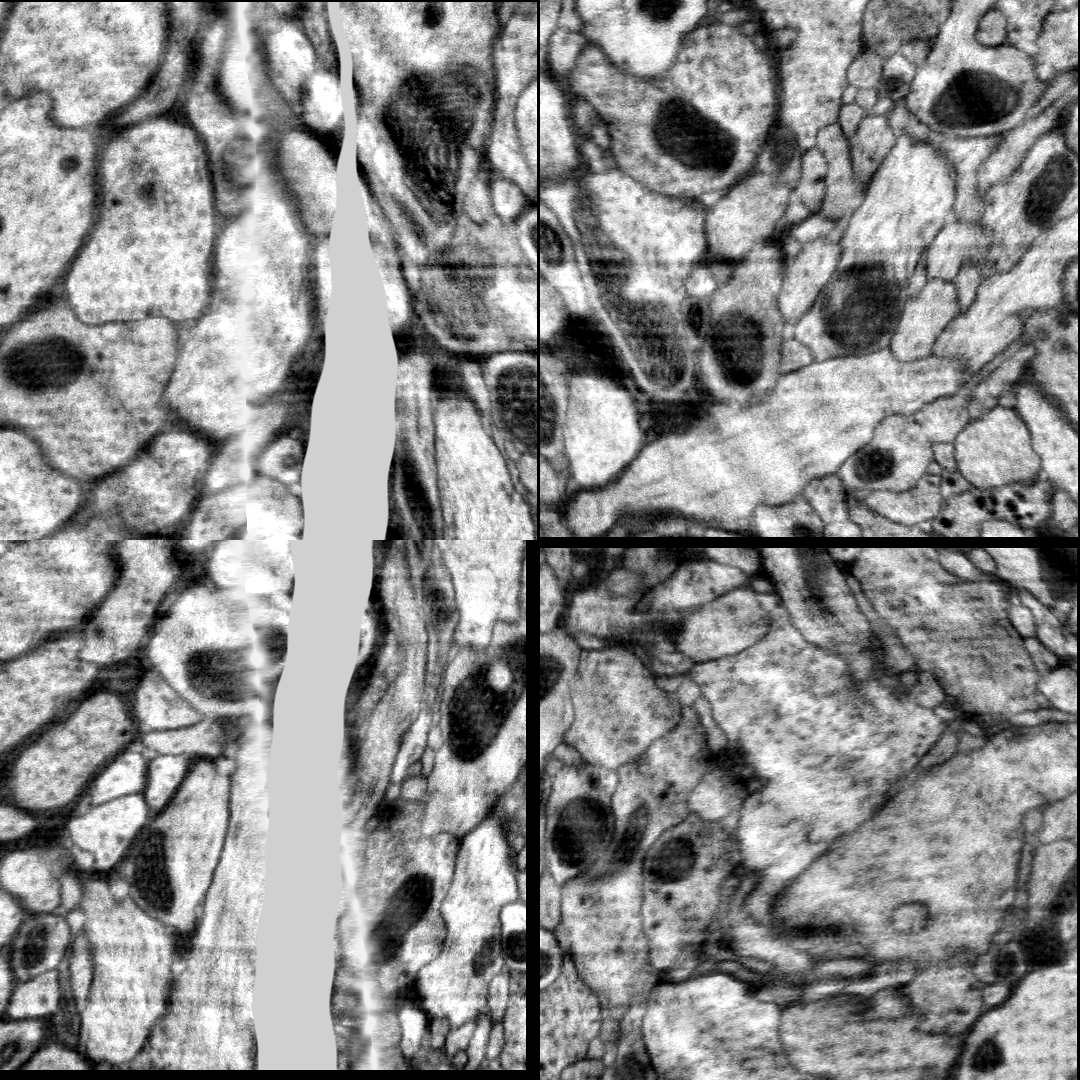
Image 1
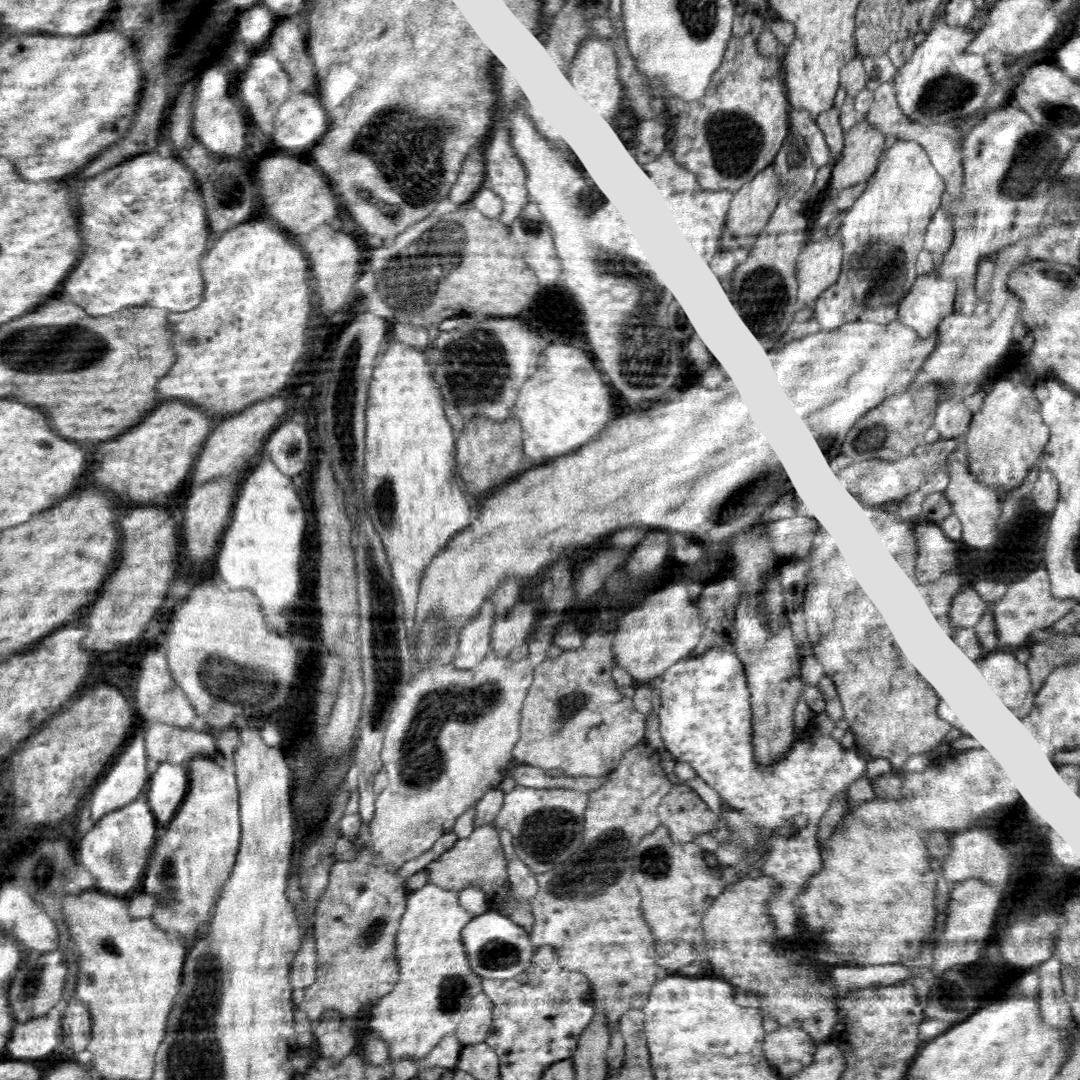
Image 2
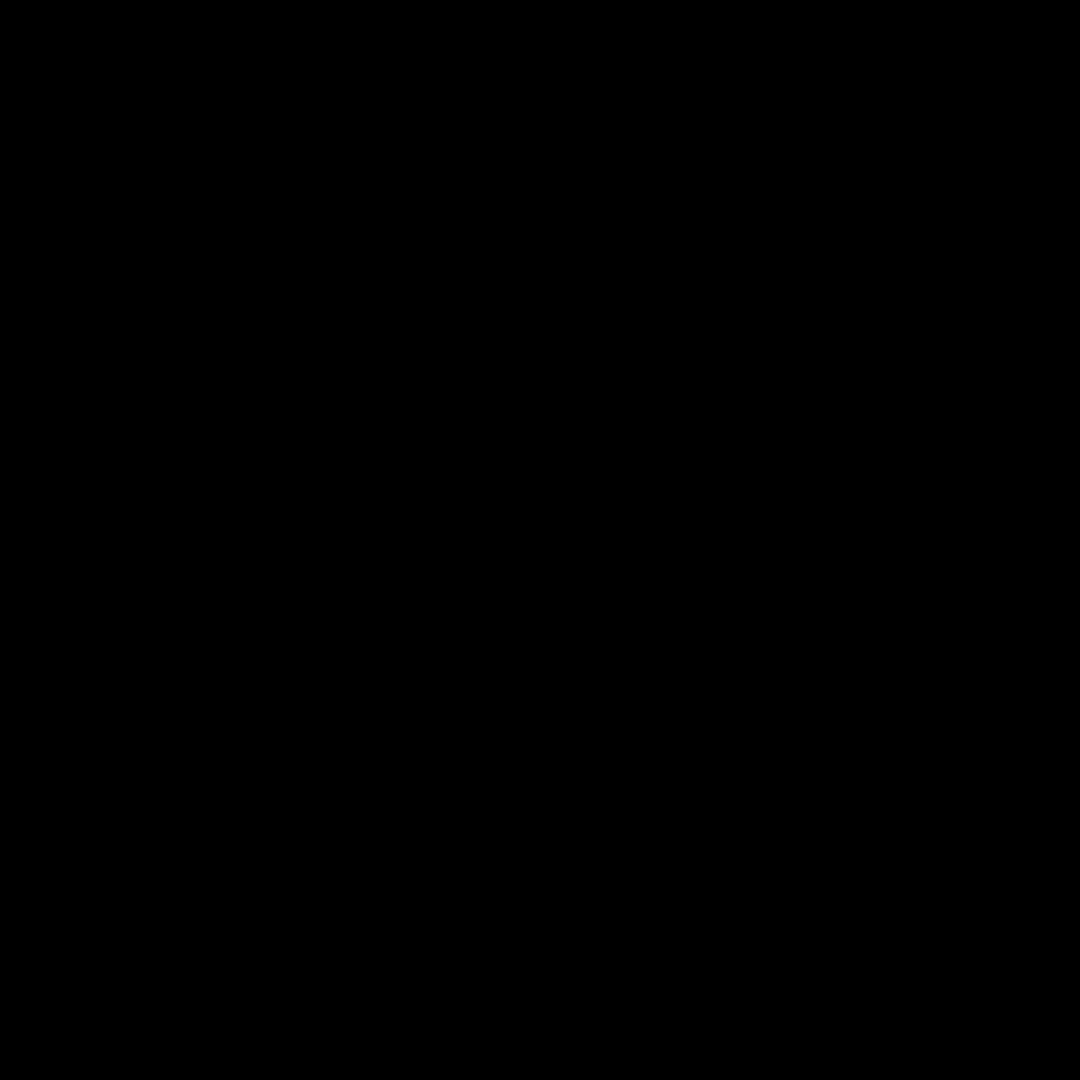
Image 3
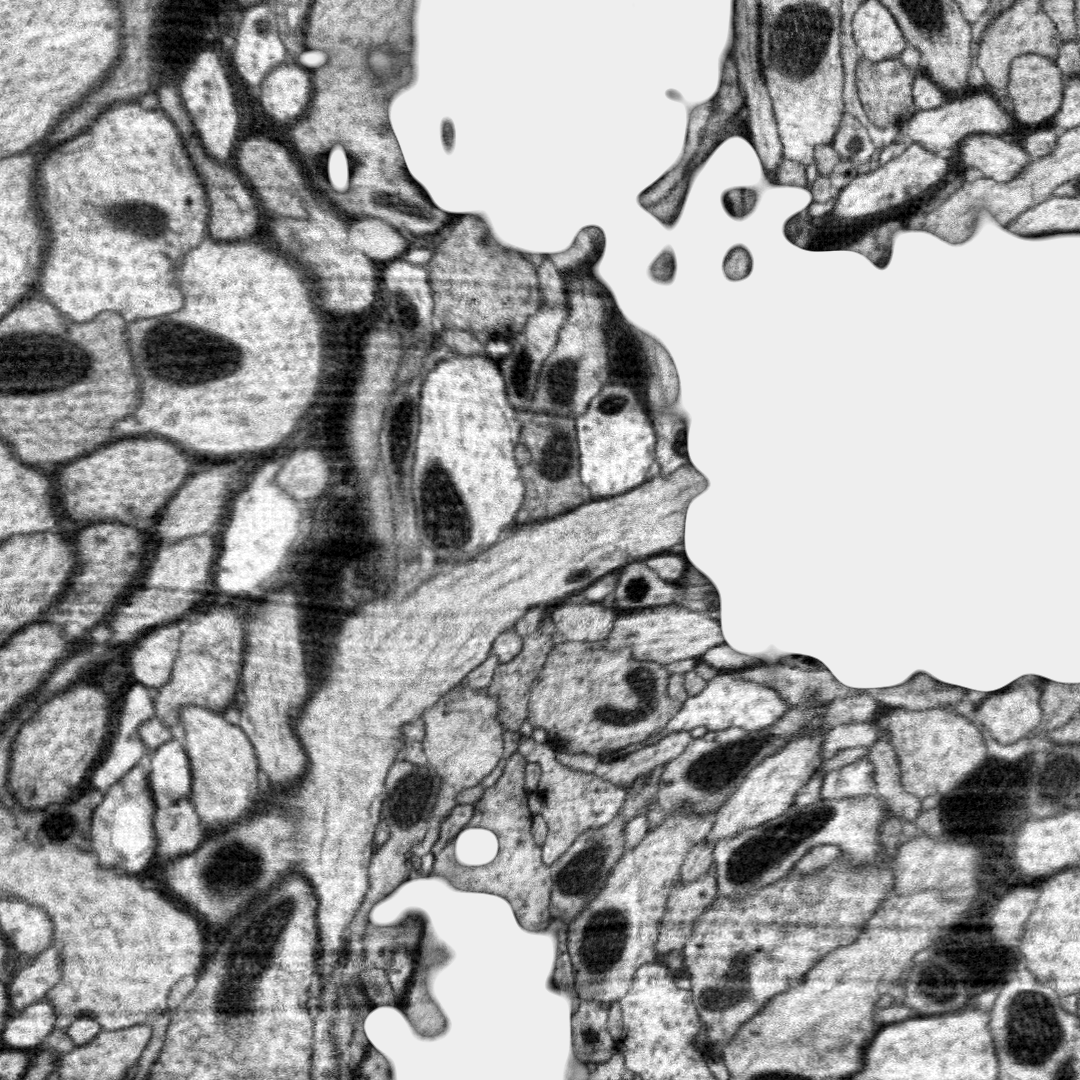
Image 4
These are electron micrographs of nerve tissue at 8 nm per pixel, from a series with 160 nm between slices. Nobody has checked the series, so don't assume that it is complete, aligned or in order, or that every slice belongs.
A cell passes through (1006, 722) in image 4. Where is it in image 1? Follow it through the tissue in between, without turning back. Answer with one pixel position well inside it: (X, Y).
(1068, 690)

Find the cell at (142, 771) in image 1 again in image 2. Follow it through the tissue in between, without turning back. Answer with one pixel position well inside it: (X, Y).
(129, 778)

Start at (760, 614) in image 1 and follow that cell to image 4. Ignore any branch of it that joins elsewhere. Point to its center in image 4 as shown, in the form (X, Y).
(666, 632)

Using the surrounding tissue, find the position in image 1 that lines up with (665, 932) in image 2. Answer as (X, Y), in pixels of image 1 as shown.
(667, 935)

